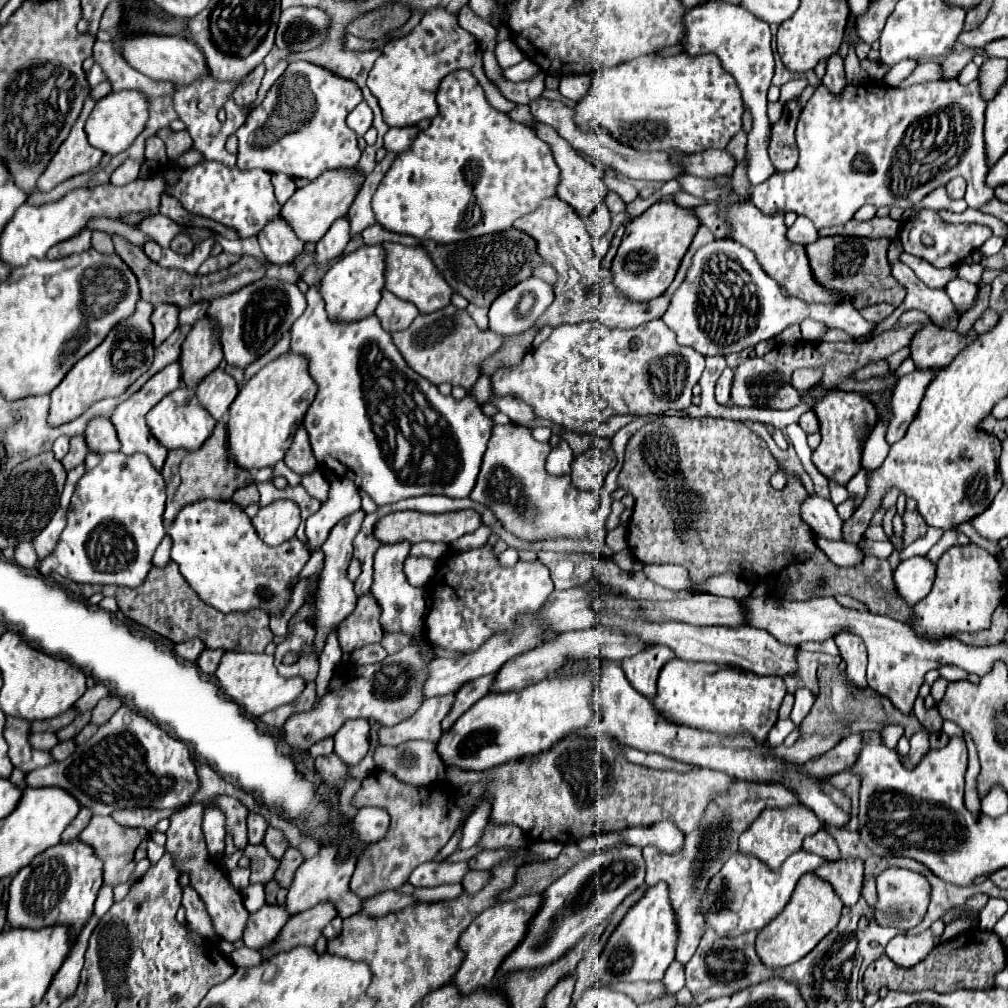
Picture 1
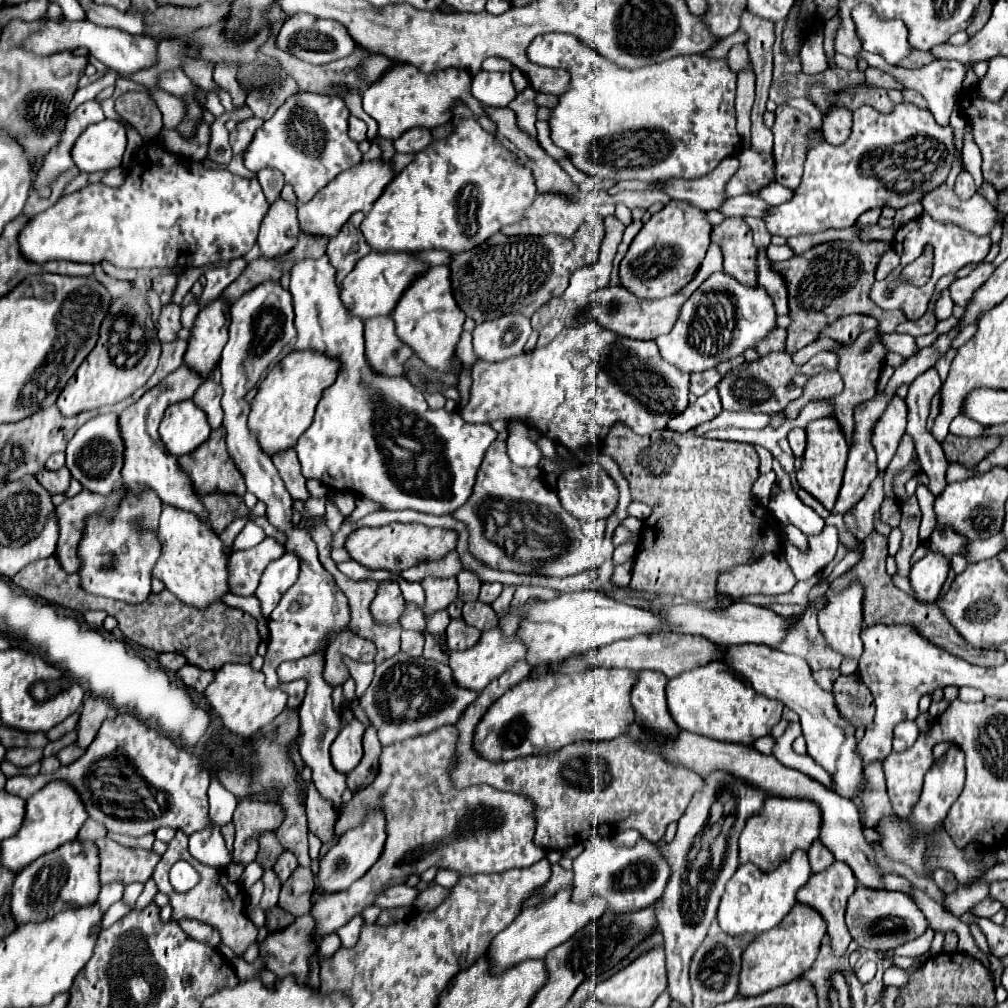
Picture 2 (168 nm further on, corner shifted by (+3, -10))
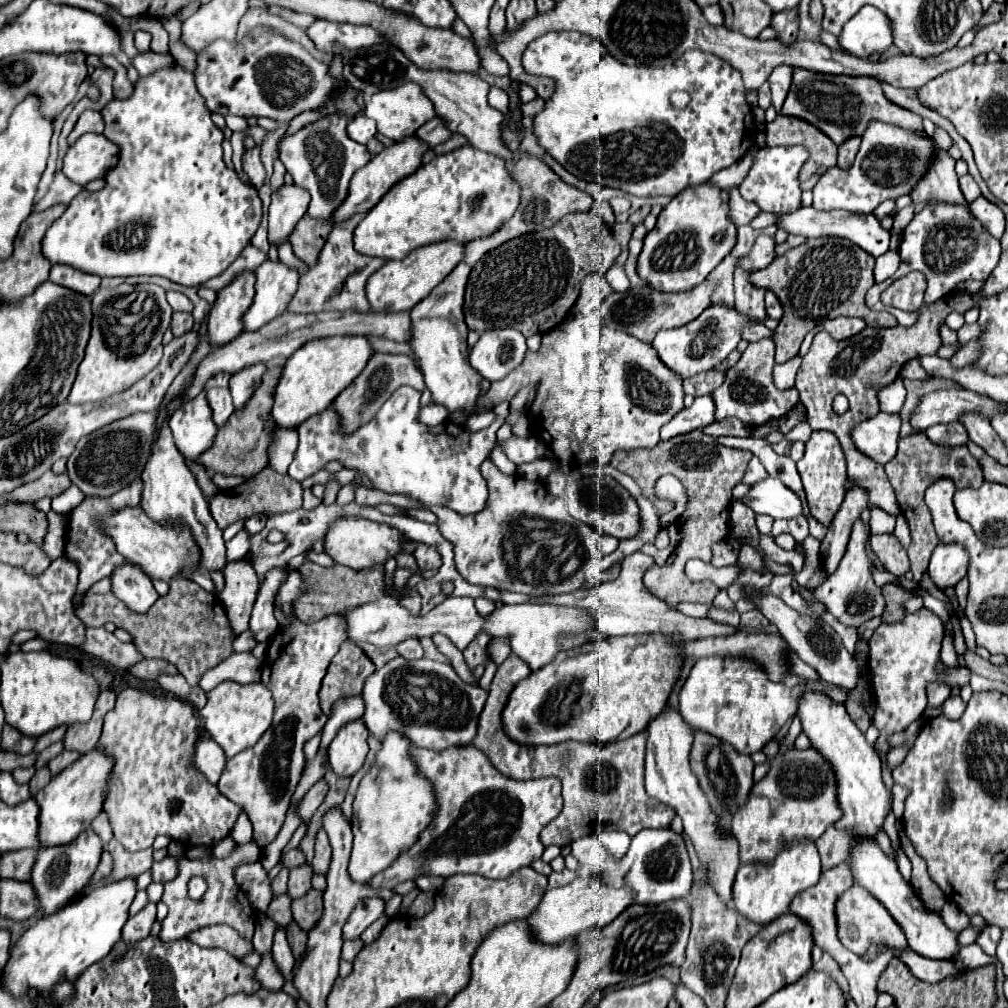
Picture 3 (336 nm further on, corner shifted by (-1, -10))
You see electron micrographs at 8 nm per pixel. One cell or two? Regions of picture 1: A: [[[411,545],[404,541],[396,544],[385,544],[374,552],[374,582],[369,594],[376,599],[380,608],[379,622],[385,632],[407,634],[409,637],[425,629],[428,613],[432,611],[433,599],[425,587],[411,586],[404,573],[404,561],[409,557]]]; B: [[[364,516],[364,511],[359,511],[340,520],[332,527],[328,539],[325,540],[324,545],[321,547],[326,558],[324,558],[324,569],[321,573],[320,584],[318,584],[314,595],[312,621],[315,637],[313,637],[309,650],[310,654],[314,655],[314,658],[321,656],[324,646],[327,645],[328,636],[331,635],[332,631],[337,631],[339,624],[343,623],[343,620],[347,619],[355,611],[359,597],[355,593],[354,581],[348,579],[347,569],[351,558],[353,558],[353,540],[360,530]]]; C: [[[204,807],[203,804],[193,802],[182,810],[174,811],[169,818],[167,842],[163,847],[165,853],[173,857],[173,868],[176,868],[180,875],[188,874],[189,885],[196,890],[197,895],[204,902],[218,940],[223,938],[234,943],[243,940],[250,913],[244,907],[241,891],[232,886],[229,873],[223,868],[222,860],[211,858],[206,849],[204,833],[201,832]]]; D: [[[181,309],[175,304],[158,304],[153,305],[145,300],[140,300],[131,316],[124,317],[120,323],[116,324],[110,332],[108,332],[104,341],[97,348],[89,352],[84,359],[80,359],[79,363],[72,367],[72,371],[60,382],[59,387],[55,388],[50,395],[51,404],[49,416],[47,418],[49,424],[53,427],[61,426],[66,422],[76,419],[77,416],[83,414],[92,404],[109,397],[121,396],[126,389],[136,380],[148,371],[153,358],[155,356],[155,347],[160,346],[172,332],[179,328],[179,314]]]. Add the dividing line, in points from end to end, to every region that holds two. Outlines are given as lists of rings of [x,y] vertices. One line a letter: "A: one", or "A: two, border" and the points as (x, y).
A: one
B: one
C: one
D: two, border (155, 305), (150, 314), (153, 333), (152, 344), (154, 347)

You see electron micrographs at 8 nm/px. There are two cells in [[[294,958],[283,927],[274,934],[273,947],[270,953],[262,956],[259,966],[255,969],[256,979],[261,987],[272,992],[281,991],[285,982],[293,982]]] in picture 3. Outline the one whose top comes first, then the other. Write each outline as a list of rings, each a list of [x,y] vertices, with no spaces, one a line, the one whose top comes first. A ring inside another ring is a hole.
[[[280,927],[280,929],[275,931],[273,947],[270,954],[272,954],[273,962],[275,962],[277,970],[279,970],[283,975],[285,982],[293,982],[293,967],[295,966],[296,959],[289,947],[289,943],[286,938],[286,931],[283,927]]]
[[[270,953],[262,956],[259,966],[255,969],[255,974],[256,979],[261,983],[261,987],[272,992],[281,991],[285,984],[285,979],[283,979],[281,972],[277,970]]]

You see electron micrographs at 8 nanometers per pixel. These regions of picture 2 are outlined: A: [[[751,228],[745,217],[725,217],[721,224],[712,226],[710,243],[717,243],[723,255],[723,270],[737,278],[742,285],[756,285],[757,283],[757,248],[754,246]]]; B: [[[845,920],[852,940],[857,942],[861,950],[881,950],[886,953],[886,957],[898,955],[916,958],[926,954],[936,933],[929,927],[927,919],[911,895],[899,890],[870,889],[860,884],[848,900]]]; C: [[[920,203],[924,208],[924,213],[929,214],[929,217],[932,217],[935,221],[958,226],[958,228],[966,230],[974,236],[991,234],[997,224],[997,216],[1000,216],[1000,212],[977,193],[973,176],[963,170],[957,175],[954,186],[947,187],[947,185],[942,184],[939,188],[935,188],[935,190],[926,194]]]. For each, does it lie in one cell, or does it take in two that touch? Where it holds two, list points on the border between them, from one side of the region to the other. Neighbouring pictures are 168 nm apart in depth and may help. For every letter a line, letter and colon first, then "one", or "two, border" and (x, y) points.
A: one
B: two, border (928, 927), (917, 937), (886, 953)
C: two, border (952, 187), (952, 191), (962, 200), (966, 200), (976, 193)

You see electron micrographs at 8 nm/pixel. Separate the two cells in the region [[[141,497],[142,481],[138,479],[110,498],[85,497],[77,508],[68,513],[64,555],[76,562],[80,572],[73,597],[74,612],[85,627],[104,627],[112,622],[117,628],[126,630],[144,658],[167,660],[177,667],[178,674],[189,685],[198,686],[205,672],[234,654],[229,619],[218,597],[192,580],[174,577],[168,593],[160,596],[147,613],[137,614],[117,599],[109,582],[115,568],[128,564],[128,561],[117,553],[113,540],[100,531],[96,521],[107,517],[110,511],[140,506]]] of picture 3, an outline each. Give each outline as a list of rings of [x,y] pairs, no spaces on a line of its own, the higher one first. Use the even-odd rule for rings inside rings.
[[[138,479],[136,482],[130,483],[129,486],[111,495],[110,498],[90,498],[85,497],[83,502],[74,508],[71,513],[68,513],[66,521],[66,542],[64,555],[67,558],[74,560],[79,567],[78,586],[76,588],[73,602],[74,609],[82,605],[86,591],[89,591],[91,586],[99,582],[105,577],[111,577],[115,568],[128,564],[126,558],[117,553],[116,547],[111,538],[105,536],[104,532],[97,527],[96,521],[107,517],[110,511],[124,507],[140,506],[142,497],[142,481]]]
[[[183,576],[174,577],[168,593],[160,596],[145,614],[137,614],[126,608],[113,594],[108,577],[86,591],[82,605],[74,612],[85,627],[104,627],[112,622],[117,628],[126,630],[144,658],[167,660],[174,664],[178,674],[191,686],[198,686],[205,672],[234,654],[234,637],[229,619],[218,597]]]

